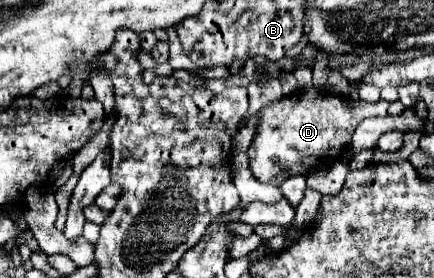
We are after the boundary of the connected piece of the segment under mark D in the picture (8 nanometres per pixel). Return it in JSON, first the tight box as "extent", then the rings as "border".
{"extent":[248,87,406,186],"border":[[[314,87],[298,91],[303,92],[284,96],[282,100],[272,102],[260,110],[262,118],[248,148],[248,158],[252,174],[258,176],[258,182],[262,184],[282,186],[290,176],[310,174],[312,170],[330,166],[346,150],[356,126],[364,118],[392,116],[402,114],[406,110],[406,106],[400,100],[344,100],[340,96],[328,94]]]}

